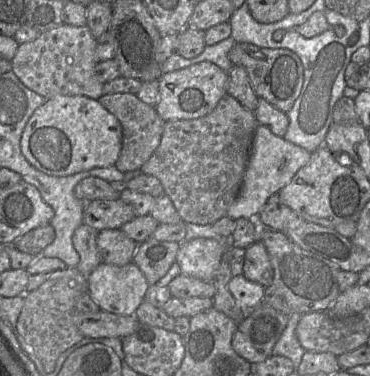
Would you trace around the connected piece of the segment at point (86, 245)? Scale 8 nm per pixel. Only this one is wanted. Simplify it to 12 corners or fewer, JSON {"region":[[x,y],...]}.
{"region":[[83,223],[73,245],[80,256],[77,268],[86,279],[103,262],[97,230]]}

